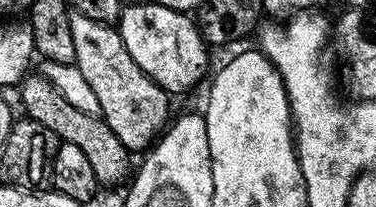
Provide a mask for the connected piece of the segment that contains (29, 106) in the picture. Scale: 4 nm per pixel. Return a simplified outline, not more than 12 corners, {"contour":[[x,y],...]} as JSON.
{"contour":[[41,74],[21,81],[23,113],[80,146],[99,185],[131,175],[132,153]]}

